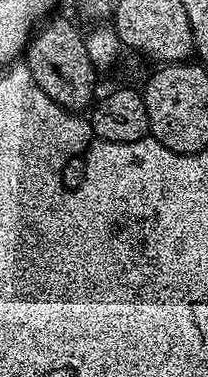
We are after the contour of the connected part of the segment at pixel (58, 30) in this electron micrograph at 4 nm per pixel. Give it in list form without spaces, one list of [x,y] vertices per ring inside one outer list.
[[[47,18],[31,35],[24,52],[24,61],[28,65],[30,76],[36,77],[36,85],[40,89],[44,89],[44,93],[48,93],[48,97],[52,97],[52,101],[56,101],[56,105],[60,105],[64,111],[82,113],[96,99],[96,94],[94,95],[96,68],[92,65],[92,61],[88,61],[88,49],[83,32],[81,30],[78,32],[77,25],[70,19],[54,18]]]

